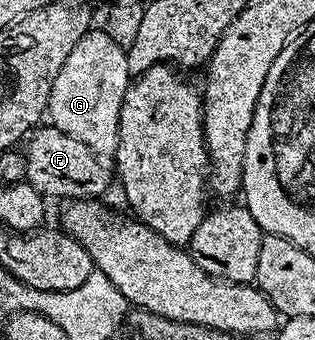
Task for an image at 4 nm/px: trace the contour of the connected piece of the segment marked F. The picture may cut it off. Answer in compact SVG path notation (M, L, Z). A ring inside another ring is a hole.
M38 126L29 133L24 144L27 160L25 183L31 184L43 197L63 196L63 201L88 200L102 198L106 187L112 180L112 172L105 168L103 161L84 142L72 138L72 134L64 134L53 126Z

